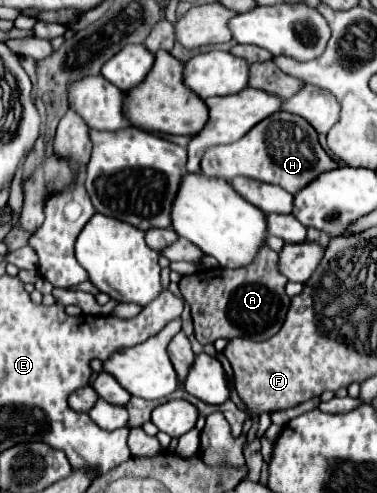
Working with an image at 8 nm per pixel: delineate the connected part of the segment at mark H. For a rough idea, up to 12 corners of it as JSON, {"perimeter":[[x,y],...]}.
{"perimeter":[[266,117],[212,147],[202,173],[292,195],[336,163],[306,119]]}

